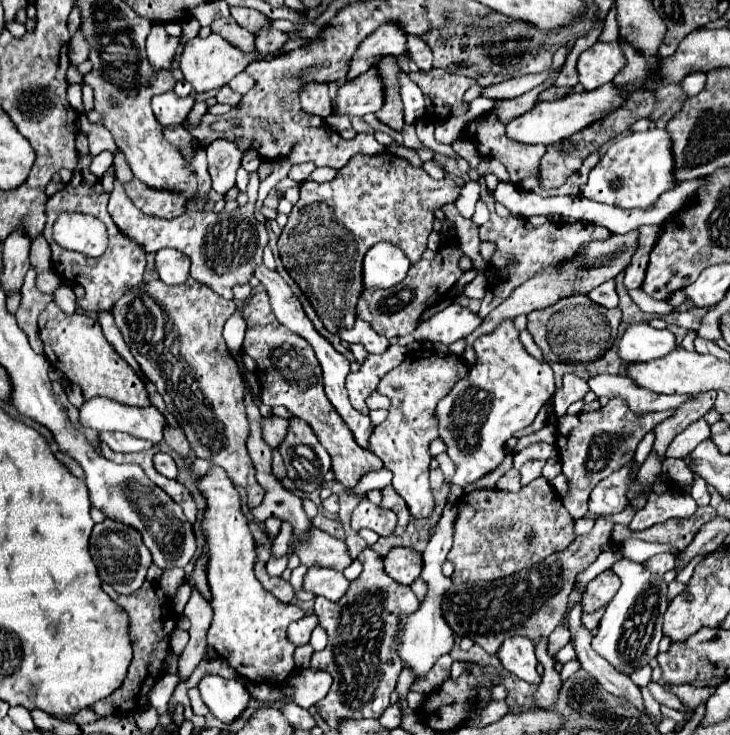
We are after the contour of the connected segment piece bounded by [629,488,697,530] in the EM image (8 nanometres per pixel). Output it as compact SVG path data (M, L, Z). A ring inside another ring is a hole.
M669 488L665 494L651 494L647 506L639 510L629 524L631 530L647 530L653 524L661 524L671 518L691 518L697 512L697 504L691 496L683 494L677 488Z

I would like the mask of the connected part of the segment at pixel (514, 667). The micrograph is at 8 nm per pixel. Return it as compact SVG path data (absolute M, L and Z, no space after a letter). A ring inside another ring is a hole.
M513 636L503 642L503 646L497 652L497 658L501 660L503 668L515 674L517 678L529 682L529 684L541 684L541 676L537 674L537 658L535 658L535 646L523 638Z

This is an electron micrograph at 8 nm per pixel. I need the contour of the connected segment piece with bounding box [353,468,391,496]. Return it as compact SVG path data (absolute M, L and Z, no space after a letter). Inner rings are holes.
M381 468L381 470L377 470L377 472L369 472L369 474L365 474L361 480L359 480L359 484L353 488L353 492L357 494L357 496L363 496L363 494L367 494L369 490L375 490L375 488L385 488L385 486L389 486L391 484L391 472L387 470L387 468Z

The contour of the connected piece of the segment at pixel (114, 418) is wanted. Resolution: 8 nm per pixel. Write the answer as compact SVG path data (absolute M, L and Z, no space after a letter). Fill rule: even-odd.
M91 398L81 408L81 424L99 432L117 430L135 438L161 442L169 422L155 406L135 408L117 404L107 398Z

